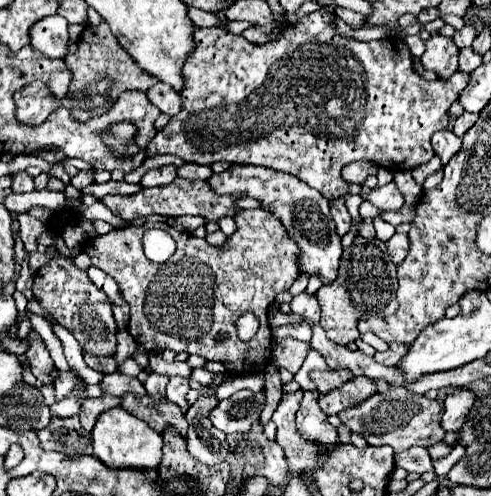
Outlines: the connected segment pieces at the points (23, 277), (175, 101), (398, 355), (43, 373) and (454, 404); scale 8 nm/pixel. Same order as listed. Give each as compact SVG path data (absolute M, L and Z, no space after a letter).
M25 249L25 257L22 262L22 269L20 273L20 277L16 283L16 290L22 292L27 300L33 299L33 292L32 292L32 284L33 284L33 276L30 271L28 260L29 260L29 252Z
M161 81L147 91L147 99L155 107L159 107L161 113L165 113L169 117L173 117L173 115L177 115L181 111L181 97L179 97L179 93L175 93L167 85L163 85Z
M389 343L387 351L375 353L375 361L383 363L383 365L399 365L399 361L403 359L403 353L407 353L409 345L407 343Z
M35 331L29 333L29 345L31 345L31 347L27 349L25 357L27 357L27 363L29 363L31 371L33 371L33 375L35 375L37 381L43 383L43 385L53 383L53 381L57 379L55 363L53 363L51 355L47 353L43 341L39 339L39 335L37 335Z
M461 389L461 391L455 391L453 395L447 395L445 413L441 417L445 433L455 433L461 429L461 425L465 423L467 415L471 411L473 401L475 401L475 395L467 389Z

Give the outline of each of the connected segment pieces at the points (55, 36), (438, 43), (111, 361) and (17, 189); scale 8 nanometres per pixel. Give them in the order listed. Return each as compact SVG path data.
M59 15L45 17L31 27L31 47L49 59L63 59L67 55L67 21Z
M433 35L425 41L425 53L421 57L423 69L431 69L439 79L447 79L457 71L459 49L449 37Z
M85 355L85 363L91 369L101 371L101 373L113 373L113 371L117 371L115 357L91 357L91 355Z
M20 171L12 174L13 183L11 186L12 192L16 194L28 193L33 191L34 179L28 175L25 171Z

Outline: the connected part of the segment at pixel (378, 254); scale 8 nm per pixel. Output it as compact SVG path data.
M357 239L343 255L339 265L339 275L331 285L323 285L317 291L317 301L321 307L321 325L327 337L337 345L349 345L361 335L357 323L371 315L391 315L397 311L395 299L397 267L389 261L387 245L379 239L365 241Z

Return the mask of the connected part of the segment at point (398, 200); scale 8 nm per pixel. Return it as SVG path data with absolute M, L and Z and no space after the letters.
M391 181L383 187L375 187L369 191L367 199L375 205L375 207L381 207L383 211L395 211L395 209L401 209L401 205L405 203L403 201L403 195L399 193L397 185Z

